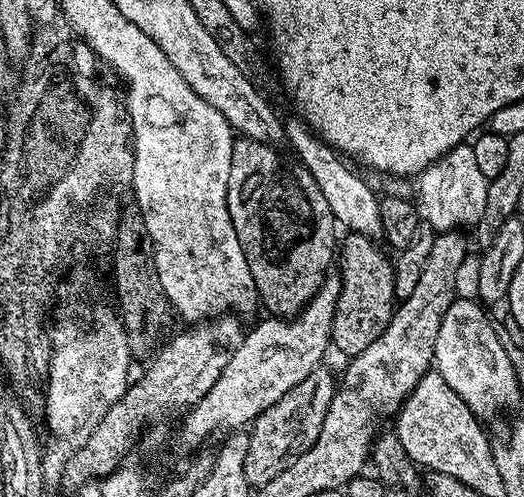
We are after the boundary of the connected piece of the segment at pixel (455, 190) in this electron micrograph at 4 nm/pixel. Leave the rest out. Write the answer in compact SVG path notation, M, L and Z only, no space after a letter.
M461 145L450 149L438 161L431 163L418 176L414 199L418 204L421 220L433 231L459 231L475 228L486 210L486 193L489 179L482 177L471 146Z

